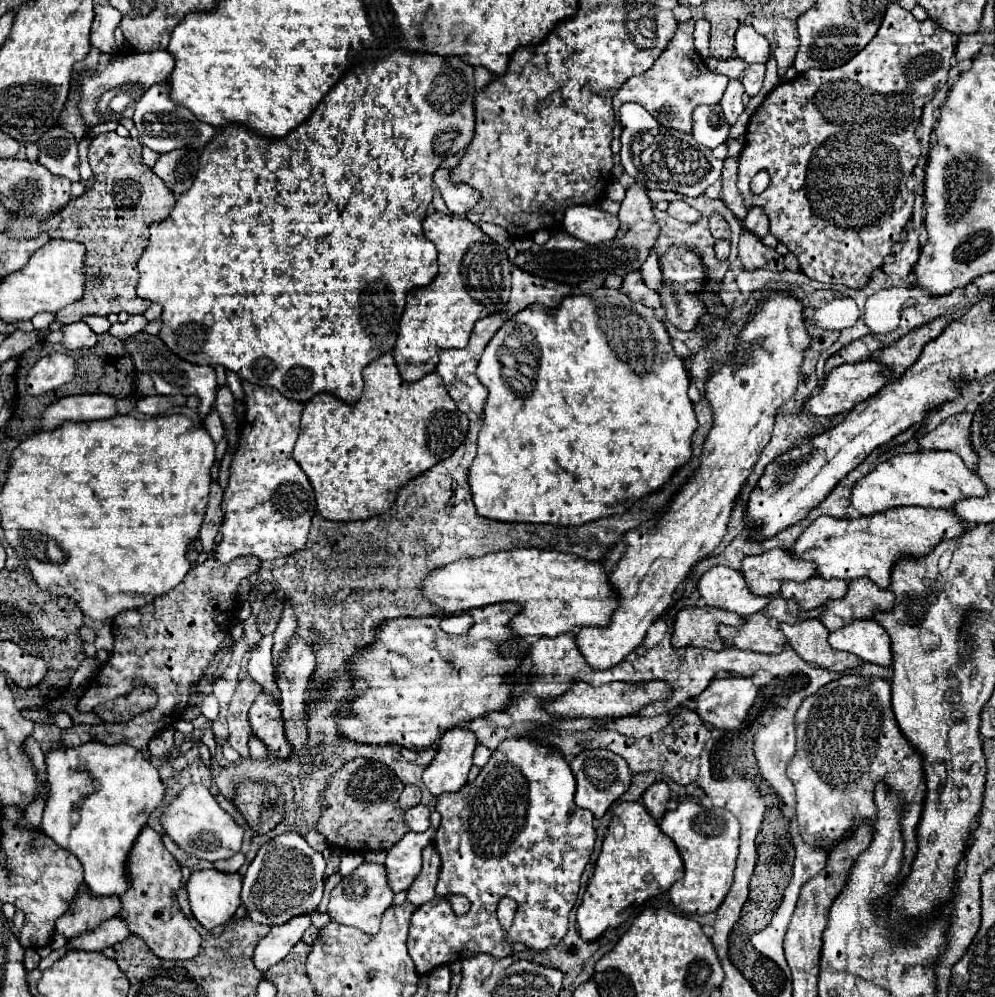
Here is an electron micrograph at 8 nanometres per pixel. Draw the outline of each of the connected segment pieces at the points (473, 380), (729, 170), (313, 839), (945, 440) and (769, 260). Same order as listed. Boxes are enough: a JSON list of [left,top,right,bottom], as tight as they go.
[[436,314,506,420],[722,158,746,222],[306,830,328,852],[920,414,978,470],[738,230,784,272]]

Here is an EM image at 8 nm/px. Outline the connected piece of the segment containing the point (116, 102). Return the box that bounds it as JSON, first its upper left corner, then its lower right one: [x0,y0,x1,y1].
[80,50,174,126]

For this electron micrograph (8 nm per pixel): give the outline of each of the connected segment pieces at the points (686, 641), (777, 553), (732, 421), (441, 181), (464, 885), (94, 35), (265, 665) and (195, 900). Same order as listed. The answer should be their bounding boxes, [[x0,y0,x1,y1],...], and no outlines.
[[672,606,744,650],[742,548,816,596],[578,294,810,670],[434,168,480,216],[408,736,596,976],[90,4,122,50],[248,636,280,696],[184,868,240,930]]

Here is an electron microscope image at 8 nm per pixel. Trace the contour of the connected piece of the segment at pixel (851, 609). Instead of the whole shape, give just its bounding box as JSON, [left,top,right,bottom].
[822,578,894,632]

